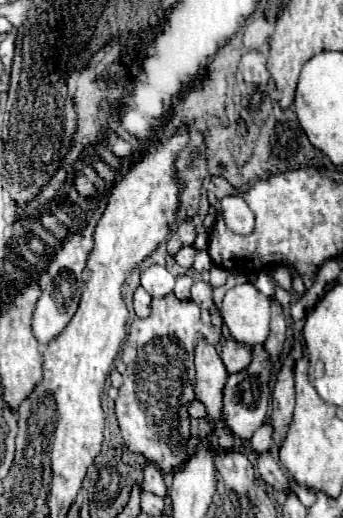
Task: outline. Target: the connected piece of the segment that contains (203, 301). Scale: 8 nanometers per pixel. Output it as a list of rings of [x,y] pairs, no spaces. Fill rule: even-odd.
[[[197,281],[193,287],[191,287],[191,299],[201,307],[201,309],[209,309],[213,305],[213,299],[211,299],[211,285],[203,283],[203,281]]]

